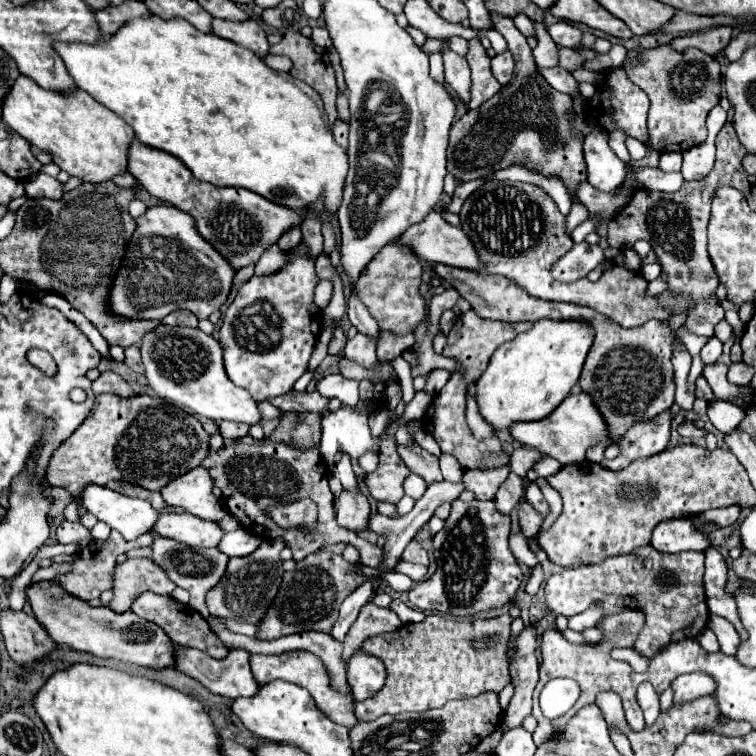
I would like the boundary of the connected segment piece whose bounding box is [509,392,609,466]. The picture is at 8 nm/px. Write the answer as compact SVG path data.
M585 392L579 394L569 394L547 418L537 420L537 422L519 422L509 428L511 436L521 442L523 446L535 448L545 456L551 456L559 460L563 466L565 464L577 464L585 458L585 452L599 444L609 440L609 424L593 404L593 398Z

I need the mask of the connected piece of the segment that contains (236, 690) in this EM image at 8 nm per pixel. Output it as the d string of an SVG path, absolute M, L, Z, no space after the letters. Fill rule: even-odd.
M175 646L175 668L195 680L199 680L207 690L213 694L221 694L225 698L237 698L237 696L253 696L259 688L259 684L253 680L251 668L249 668L249 652L245 650L231 650L225 658L209 658L205 652L189 646Z

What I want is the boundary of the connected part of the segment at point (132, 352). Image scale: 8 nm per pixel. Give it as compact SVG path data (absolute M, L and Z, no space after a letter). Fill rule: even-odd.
M129 346L125 348L125 360L123 360L133 372L137 374L143 374L143 368L141 368L141 354L139 354L139 346Z

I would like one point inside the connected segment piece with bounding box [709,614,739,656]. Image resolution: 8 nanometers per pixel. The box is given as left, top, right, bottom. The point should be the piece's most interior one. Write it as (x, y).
(725, 631)

